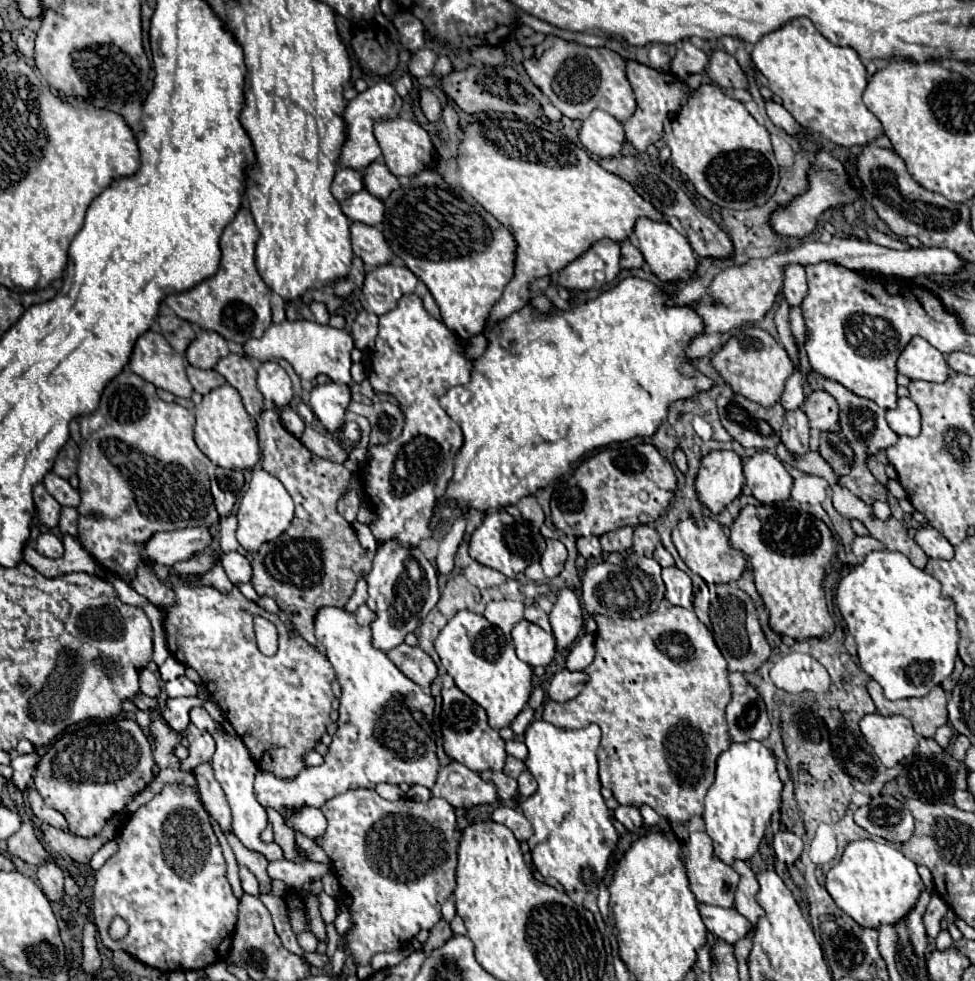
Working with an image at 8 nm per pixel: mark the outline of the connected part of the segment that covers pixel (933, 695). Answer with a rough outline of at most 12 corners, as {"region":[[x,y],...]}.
{"region":[[869,680],[867,690],[883,716],[901,714],[923,738],[947,724],[941,686],[923,698],[887,700]]}

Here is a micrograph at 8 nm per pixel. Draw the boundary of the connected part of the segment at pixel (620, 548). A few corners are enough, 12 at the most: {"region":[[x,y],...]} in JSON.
{"region":[[633,528],[603,534],[603,552],[623,554],[631,548]]}

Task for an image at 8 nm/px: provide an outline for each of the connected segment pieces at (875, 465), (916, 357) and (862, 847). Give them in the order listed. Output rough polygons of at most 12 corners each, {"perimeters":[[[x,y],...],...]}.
{"perimeters":[[[875,456],[867,458],[871,474],[885,486],[885,466]],[[915,336],[897,360],[911,380],[945,382],[943,354]],[[849,842],[827,872],[863,928],[895,924],[923,888],[887,842]]]}

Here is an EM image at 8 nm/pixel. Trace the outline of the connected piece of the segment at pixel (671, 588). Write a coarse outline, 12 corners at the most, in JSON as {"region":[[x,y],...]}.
{"region":[[677,566],[663,568],[665,598],[693,608],[691,578]]}

